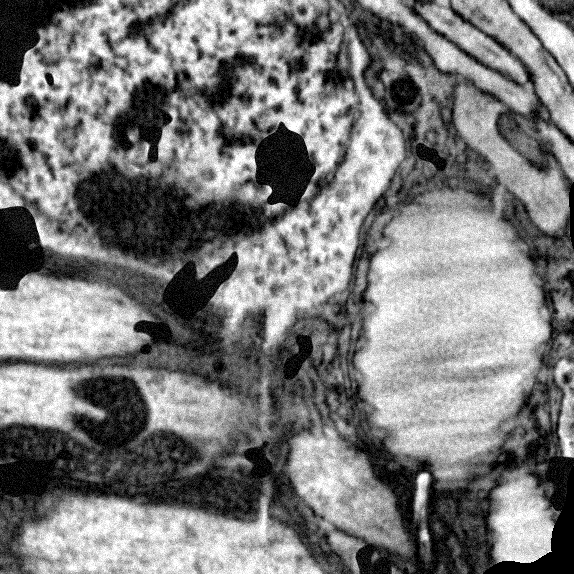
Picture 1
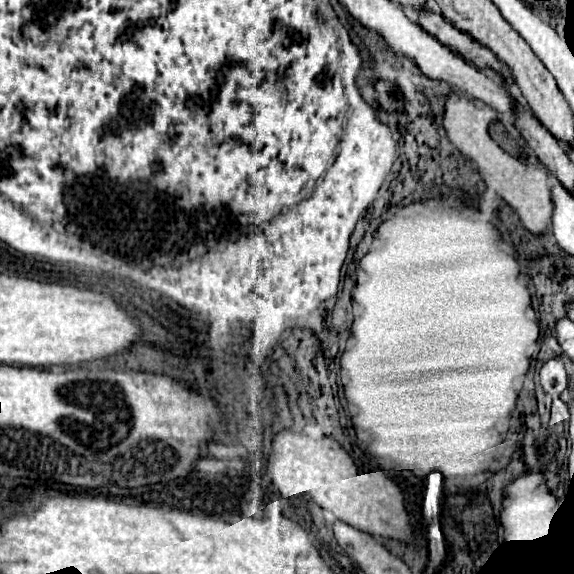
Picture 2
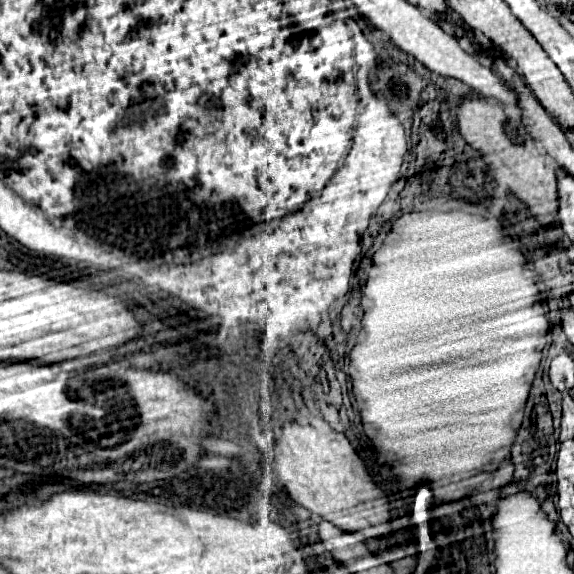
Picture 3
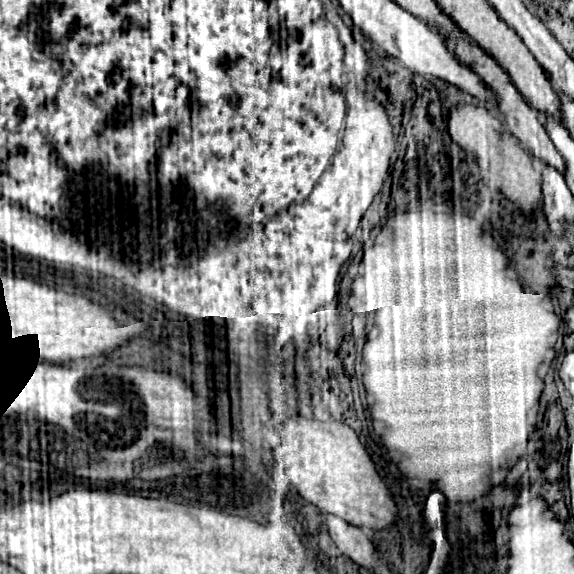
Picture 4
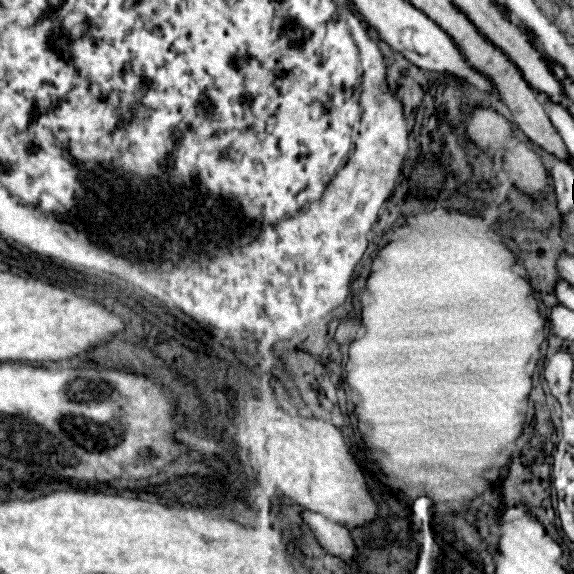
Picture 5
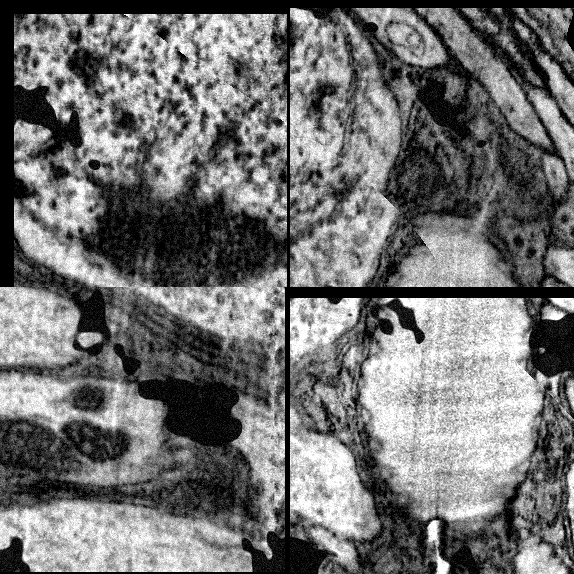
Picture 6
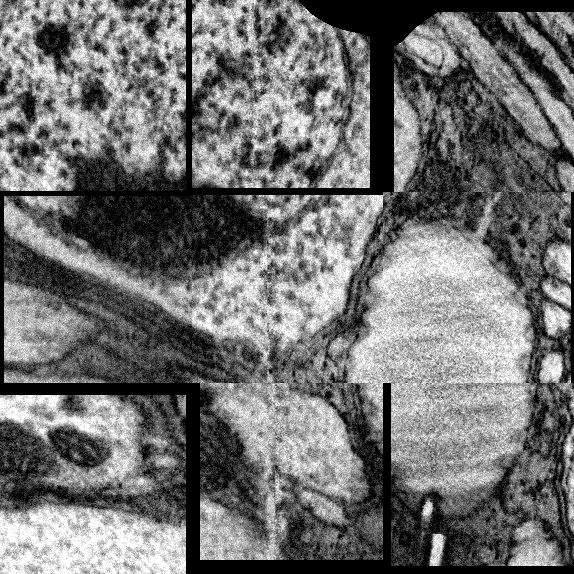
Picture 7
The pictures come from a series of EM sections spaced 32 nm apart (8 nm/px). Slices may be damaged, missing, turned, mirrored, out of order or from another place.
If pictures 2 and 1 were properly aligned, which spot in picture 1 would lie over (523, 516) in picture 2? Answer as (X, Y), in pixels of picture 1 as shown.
(512, 519)

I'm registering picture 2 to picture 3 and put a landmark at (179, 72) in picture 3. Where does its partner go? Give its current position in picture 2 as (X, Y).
(168, 75)

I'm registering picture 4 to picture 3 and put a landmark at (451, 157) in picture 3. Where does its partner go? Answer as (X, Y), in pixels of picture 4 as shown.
(438, 158)

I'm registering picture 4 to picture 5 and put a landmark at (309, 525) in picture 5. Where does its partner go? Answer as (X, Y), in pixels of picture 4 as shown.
(322, 524)

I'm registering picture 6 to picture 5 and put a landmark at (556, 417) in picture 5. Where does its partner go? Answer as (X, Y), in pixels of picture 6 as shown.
(569, 436)

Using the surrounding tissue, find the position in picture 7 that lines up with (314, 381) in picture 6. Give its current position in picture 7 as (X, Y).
(301, 366)

